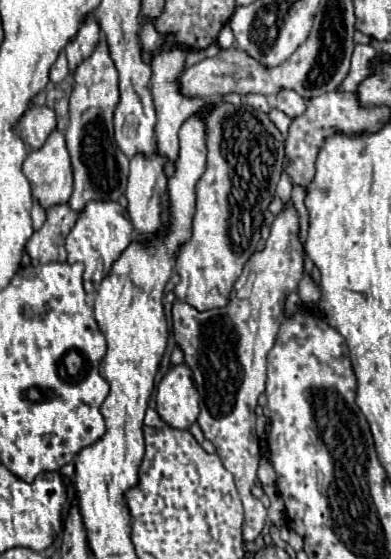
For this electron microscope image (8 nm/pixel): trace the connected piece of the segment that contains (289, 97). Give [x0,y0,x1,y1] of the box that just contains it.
[275,89,305,119]

